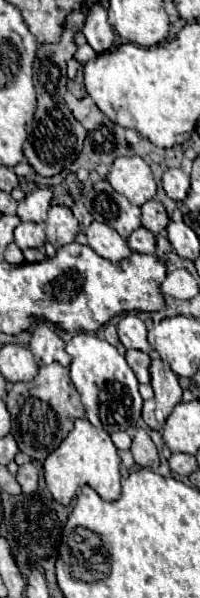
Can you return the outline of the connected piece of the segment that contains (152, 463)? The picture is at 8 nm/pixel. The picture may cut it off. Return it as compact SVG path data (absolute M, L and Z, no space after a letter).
M137 429L135 437L133 437L133 443L131 443L131 453L133 453L137 465L157 471L157 467L159 467L159 455L157 455L155 443L145 433L145 429Z

